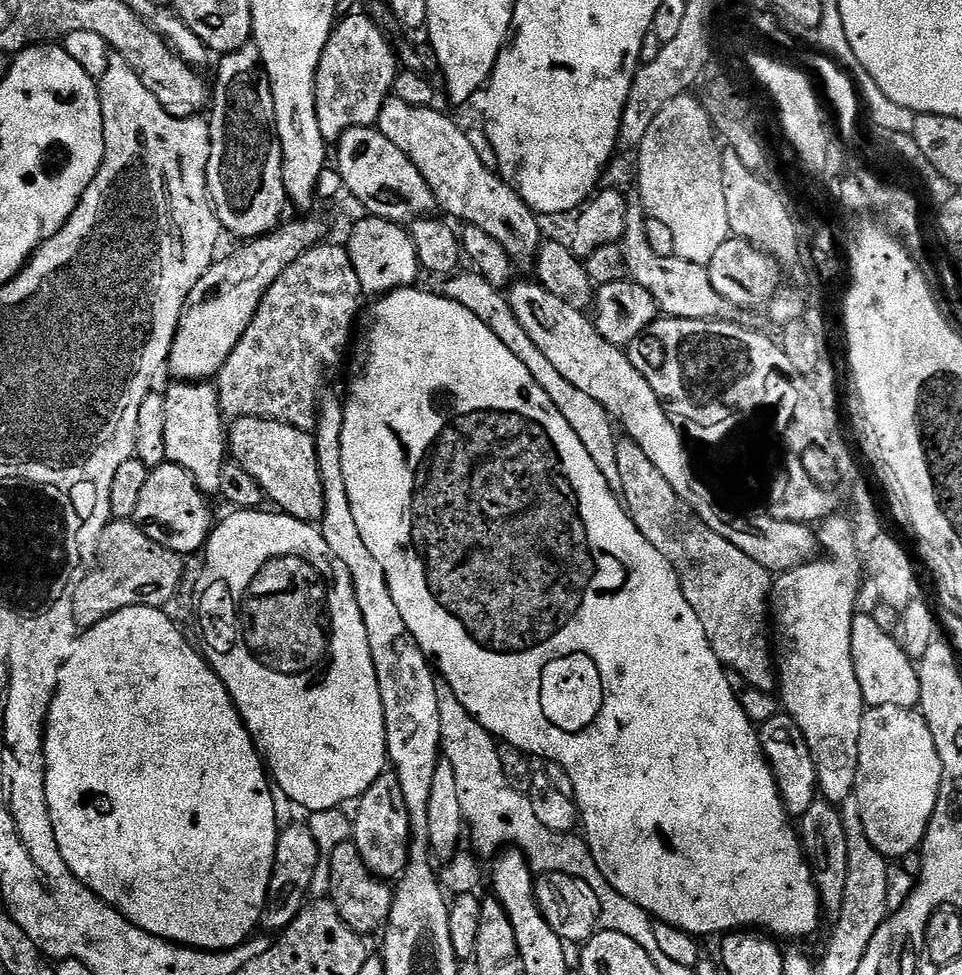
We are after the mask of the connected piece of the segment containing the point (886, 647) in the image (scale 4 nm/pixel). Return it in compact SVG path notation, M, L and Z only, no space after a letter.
M857 614L852 619L852 657L868 708L902 706L916 708L920 702L920 673L917 665L904 653L903 643L874 622L871 614Z

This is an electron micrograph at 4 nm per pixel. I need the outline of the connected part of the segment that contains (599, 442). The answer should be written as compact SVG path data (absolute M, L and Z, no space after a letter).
M479 274L459 276L457 275L451 281L451 283L453 282L453 290L451 289L450 292L452 299L462 306L466 306L478 318L482 318L482 322L486 322L490 326L490 330L494 330L494 334L498 334L501 342L528 367L530 374L542 386L542 390L546 390L546 394L552 399L554 406L558 406L558 410L566 418L566 422L570 422L574 434L578 434L582 446L586 446L586 450L590 454L590 458L594 458L598 470L602 470L602 474L610 482L619 481L619 456L616 453L617 429L607 410L598 402L594 402L594 398L590 398L590 394L582 394L578 390L578 386L566 382L566 378L562 378L562 374L558 374L558 370L554 370L550 358L546 358L546 354L542 354L542 350L538 350L538 346L534 346L530 334L526 334L526 330L522 330L522 322L518 322L518 318L508 304L507 295L501 289L495 288L489 280L485 280Z

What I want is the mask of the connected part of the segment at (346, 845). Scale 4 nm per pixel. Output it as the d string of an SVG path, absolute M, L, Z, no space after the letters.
M351 839L334 848L327 857L326 863L333 876L333 888L330 895L331 903L336 905L338 914L350 930L360 937L368 938L371 932L379 933L387 925L388 915L392 910L394 888L391 883L381 883L372 871L362 862L362 854L358 854L358 846Z

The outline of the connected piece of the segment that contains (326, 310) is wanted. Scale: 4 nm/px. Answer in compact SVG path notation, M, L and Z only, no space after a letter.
M321 242L302 254L276 279L274 286L262 298L258 314L250 322L246 334L238 342L226 360L214 387L220 396L220 411L232 420L244 416L277 420L283 424L293 424L296 428L315 429L320 421L320 401L324 388L324 375L328 364L340 364L356 315L360 312L360 299L365 295L358 282L358 274L350 262L347 247Z

